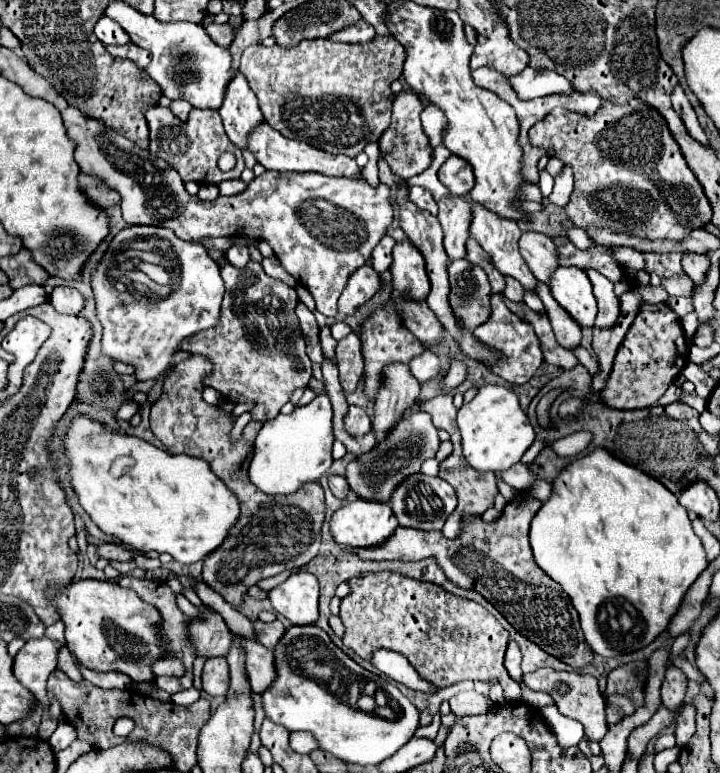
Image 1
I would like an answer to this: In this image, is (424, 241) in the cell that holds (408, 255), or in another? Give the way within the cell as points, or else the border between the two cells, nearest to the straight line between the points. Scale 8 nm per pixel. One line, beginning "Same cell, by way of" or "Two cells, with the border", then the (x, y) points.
Two cells, with the border (408, 240), (418, 248), (425, 260), (431, 286), (430, 293), (425, 301)

